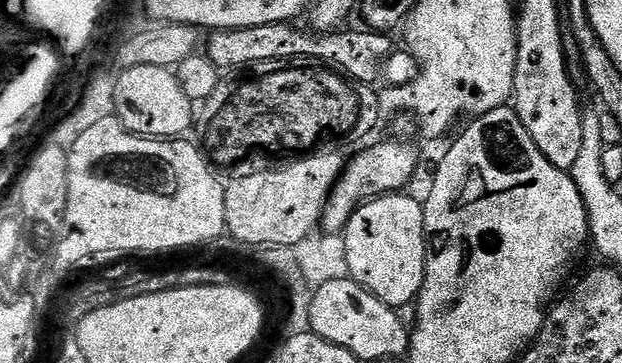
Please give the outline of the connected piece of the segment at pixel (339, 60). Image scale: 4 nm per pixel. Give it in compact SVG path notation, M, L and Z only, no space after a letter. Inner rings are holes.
M276 22L263 24L259 28L215 30L208 35L206 42L204 39L203 54L221 72L232 72L267 60L300 58L315 63L322 62L329 69L338 69L341 74L364 85L380 79L383 63L395 48L390 35L367 28L345 28L329 33L308 34L307 31L296 30L295 27L293 22Z

